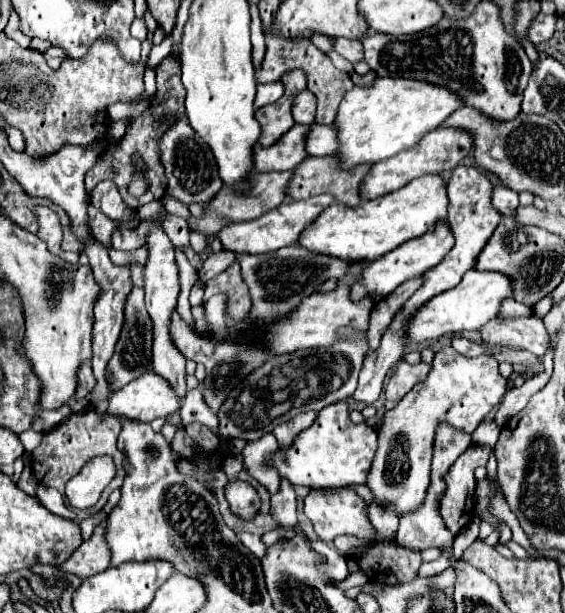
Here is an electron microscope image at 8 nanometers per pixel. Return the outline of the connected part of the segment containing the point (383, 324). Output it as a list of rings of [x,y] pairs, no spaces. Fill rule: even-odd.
[[[414,278],[414,280],[398,286],[388,298],[384,298],[380,304],[376,304],[376,308],[370,316],[370,326],[368,326],[368,354],[378,348],[382,332],[388,328],[394,314],[418,290],[420,284],[422,284],[422,278]]]

